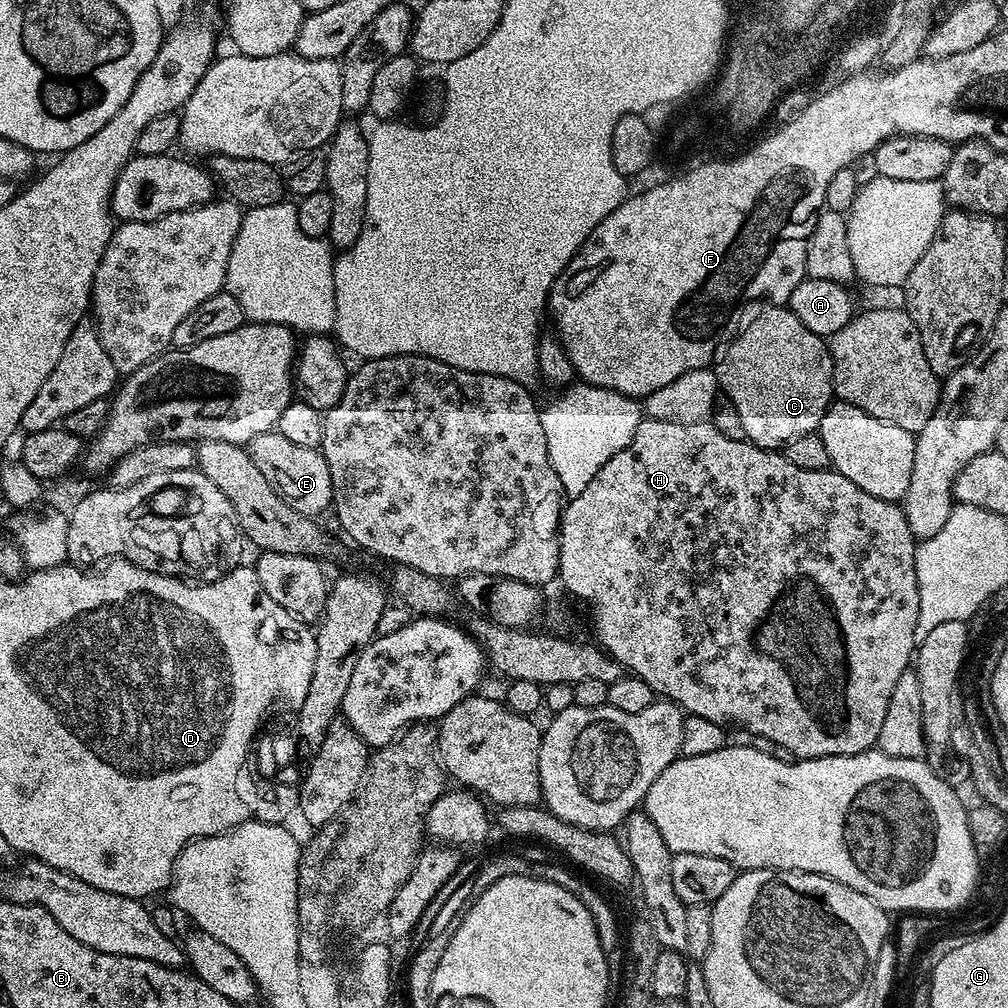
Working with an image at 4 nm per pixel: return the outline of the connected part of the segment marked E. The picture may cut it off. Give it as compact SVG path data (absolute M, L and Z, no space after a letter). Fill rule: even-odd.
M275 430L258 434L246 446L250 458L254 458L254 466L262 470L266 482L283 500L290 502L294 510L303 516L319 517L319 512L332 508L332 483L330 482L330 466L326 466L326 458L319 448L298 446L282 438Z

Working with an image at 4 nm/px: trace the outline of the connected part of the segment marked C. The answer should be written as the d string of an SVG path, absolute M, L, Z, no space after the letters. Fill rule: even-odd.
M763 306L740 329L736 332L736 337L732 341L723 345L722 351L715 357L714 371L719 391L734 402L734 410L738 410L738 418L742 418L742 426L746 430L744 439L750 444L757 444L759 448L769 450L783 449L784 445L794 442L794 438L802 438L802 434L810 434L817 431L826 414L826 410L834 402L834 393L832 391L832 350L829 341L823 336L814 334L814 330L806 330L802 322L792 313L791 308L787 306Z

